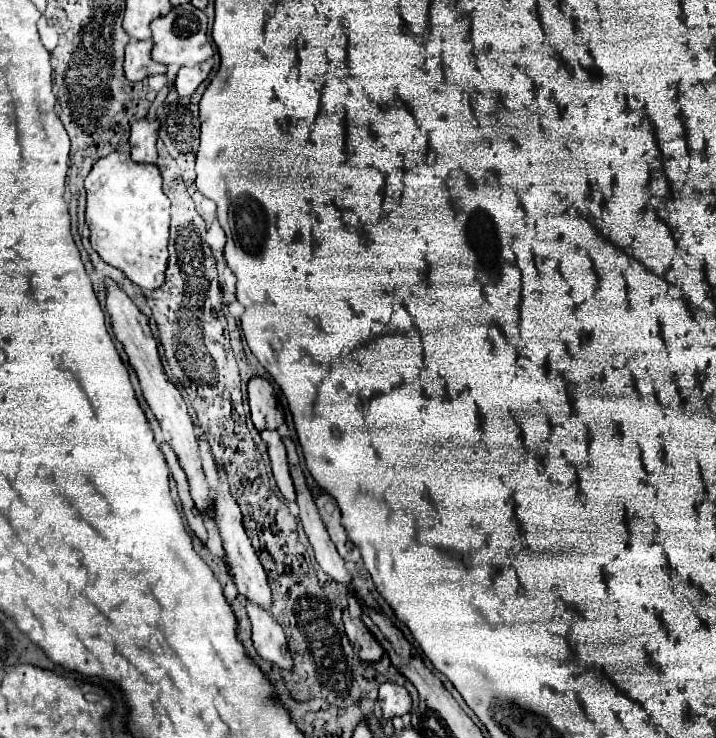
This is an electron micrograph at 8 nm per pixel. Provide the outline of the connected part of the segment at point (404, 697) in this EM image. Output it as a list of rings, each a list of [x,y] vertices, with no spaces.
[[[391,682],[381,684],[379,686],[379,706],[381,706],[381,718],[391,720],[411,710],[411,696],[403,686],[397,686]]]

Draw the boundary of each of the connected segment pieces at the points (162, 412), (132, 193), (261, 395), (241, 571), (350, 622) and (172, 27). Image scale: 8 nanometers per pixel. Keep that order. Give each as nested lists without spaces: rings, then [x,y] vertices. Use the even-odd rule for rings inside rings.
[[[105,278],[105,290],[107,290],[107,300],[105,300],[105,308],[107,314],[111,318],[111,326],[113,326],[113,334],[115,338],[123,344],[127,356],[129,356],[129,366],[135,370],[139,384],[141,384],[141,392],[145,402],[149,404],[149,408],[153,410],[155,418],[161,424],[161,430],[167,432],[171,436],[171,446],[177,454],[179,466],[185,470],[187,480],[189,480],[189,488],[191,488],[191,498],[195,500],[197,510],[203,514],[203,518],[207,520],[207,508],[211,506],[209,500],[209,486],[205,480],[205,472],[201,466],[201,456],[199,456],[199,448],[197,448],[197,440],[195,440],[195,432],[193,432],[193,420],[187,414],[187,404],[181,396],[181,392],[169,382],[159,352],[157,352],[157,342],[151,334],[149,322],[147,318],[141,314],[141,310],[133,304],[133,300],[119,288],[117,282],[113,282],[111,278]]]
[[[143,118],[133,122],[129,136],[131,156],[127,152],[113,152],[97,160],[85,178],[85,222],[91,230],[91,246],[107,264],[119,268],[141,290],[161,288],[167,270],[169,198],[161,190],[161,174],[157,166],[147,166],[157,162],[157,130],[157,120],[151,122]]]
[[[261,376],[249,380],[249,406],[257,430],[277,430],[283,422],[283,408],[277,404],[275,390]]]
[[[217,466],[217,482],[213,482],[213,486],[211,486],[211,500],[213,500],[213,506],[209,508],[209,514],[211,514],[211,520],[215,522],[215,528],[221,536],[221,540],[223,540],[227,566],[233,574],[233,580],[237,584],[239,594],[243,594],[251,602],[257,602],[263,608],[269,608],[271,606],[271,590],[269,590],[269,584],[267,584],[267,574],[265,574],[265,570],[263,570],[263,566],[261,566],[261,562],[259,562],[259,558],[257,558],[257,554],[251,546],[251,540],[245,534],[245,528],[241,524],[239,504],[235,502],[235,498],[229,492],[227,474],[219,466]]]
[[[345,610],[343,612],[343,622],[345,622],[345,634],[351,640],[351,646],[353,646],[355,654],[363,662],[377,662],[377,660],[381,660],[383,648],[375,640],[375,636],[367,630],[367,626],[363,624],[363,620],[361,618],[353,618],[349,614],[349,610]]]
[[[193,4],[173,6],[169,14],[159,16],[151,22],[153,32],[153,50],[151,58],[165,66],[195,66],[213,56],[213,48],[207,42],[207,16],[203,10],[197,10]]]

